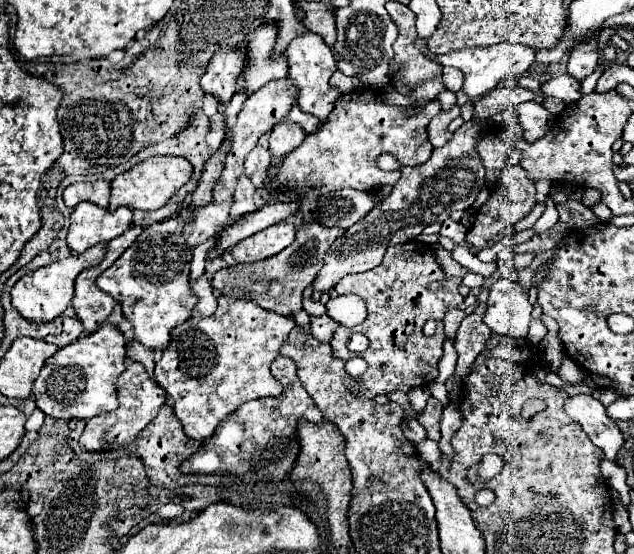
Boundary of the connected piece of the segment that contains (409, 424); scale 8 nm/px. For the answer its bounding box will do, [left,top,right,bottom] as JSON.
[401,420,427,444]

